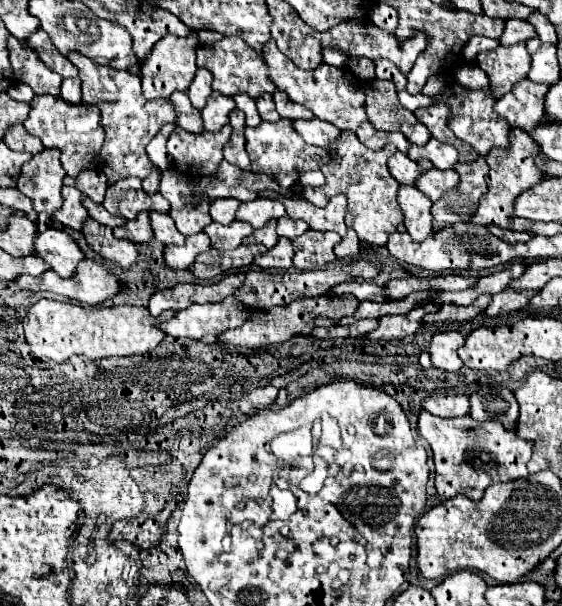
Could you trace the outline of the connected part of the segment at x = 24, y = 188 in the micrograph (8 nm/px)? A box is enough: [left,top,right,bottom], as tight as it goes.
[17,149,65,213]

